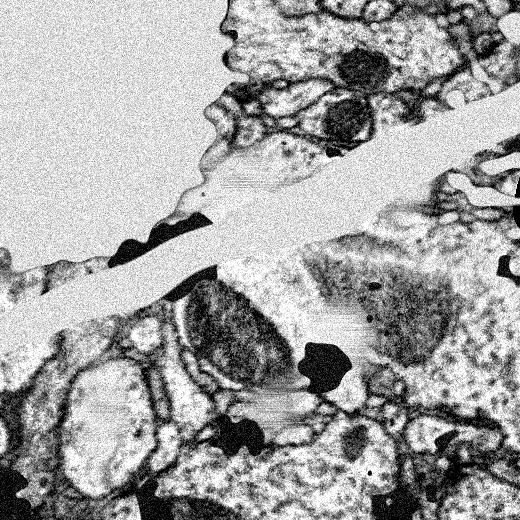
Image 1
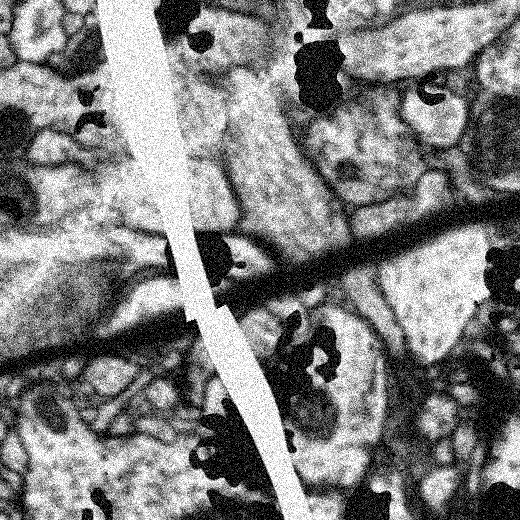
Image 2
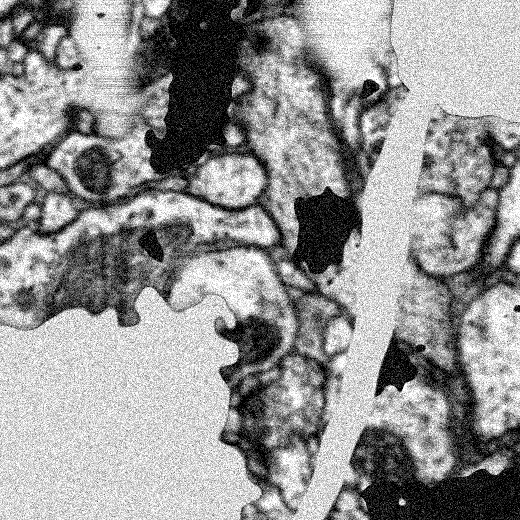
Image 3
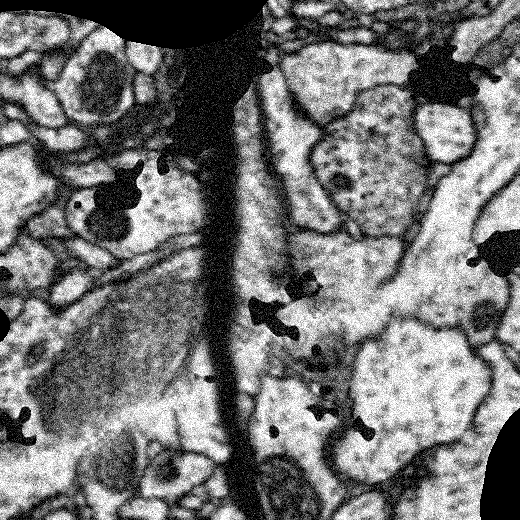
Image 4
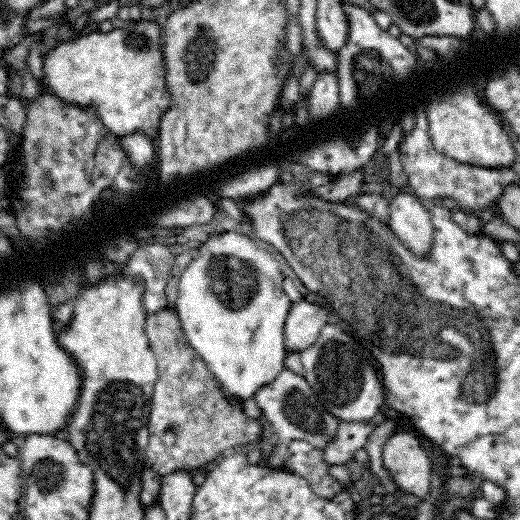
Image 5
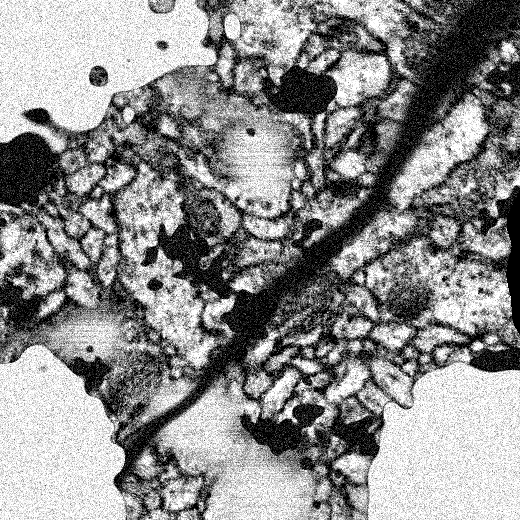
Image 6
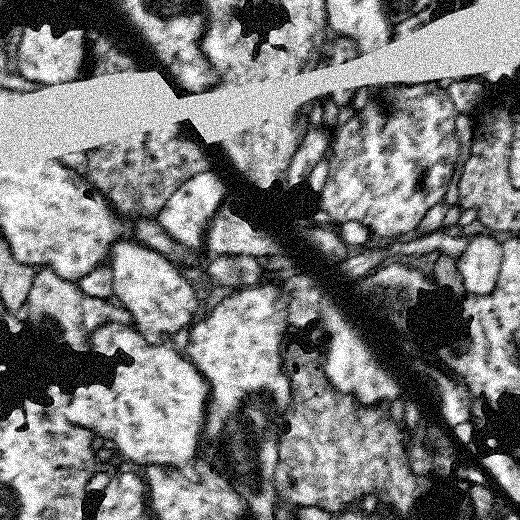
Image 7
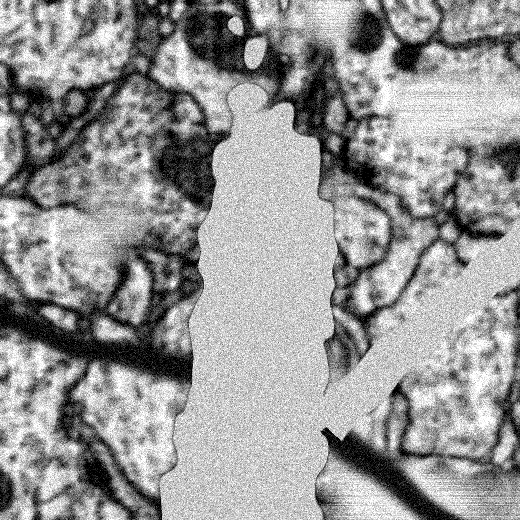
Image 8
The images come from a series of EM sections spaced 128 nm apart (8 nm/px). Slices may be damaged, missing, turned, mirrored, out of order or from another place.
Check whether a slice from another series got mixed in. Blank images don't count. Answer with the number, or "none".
6

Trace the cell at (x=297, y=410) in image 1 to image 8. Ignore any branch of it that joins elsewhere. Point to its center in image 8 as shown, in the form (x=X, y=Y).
(x=376, y=288)

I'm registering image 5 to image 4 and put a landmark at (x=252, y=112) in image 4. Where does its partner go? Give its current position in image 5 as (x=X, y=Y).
(x=160, y=94)

